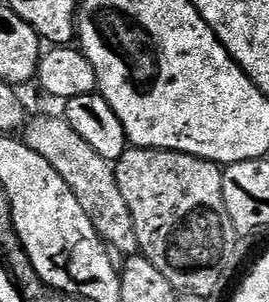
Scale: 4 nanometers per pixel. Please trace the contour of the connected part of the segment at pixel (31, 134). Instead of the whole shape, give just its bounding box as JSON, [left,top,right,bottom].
[23,115,140,257]

